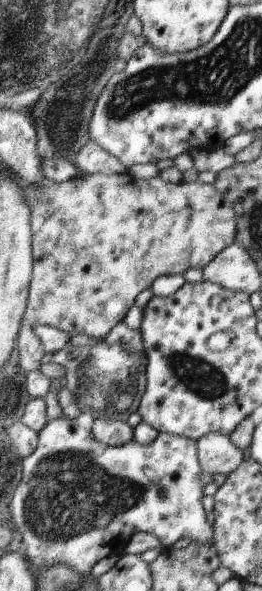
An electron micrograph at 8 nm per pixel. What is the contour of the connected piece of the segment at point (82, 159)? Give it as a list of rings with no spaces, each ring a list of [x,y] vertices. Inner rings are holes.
[[[88,139],[84,146],[75,154],[74,162],[81,174],[126,172],[126,167],[108,151],[105,151],[97,142]]]

